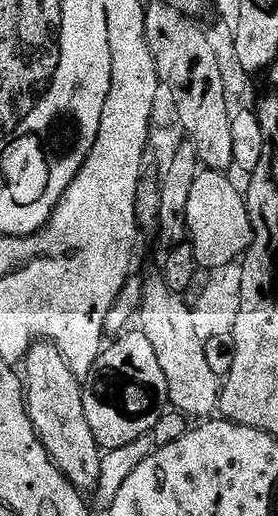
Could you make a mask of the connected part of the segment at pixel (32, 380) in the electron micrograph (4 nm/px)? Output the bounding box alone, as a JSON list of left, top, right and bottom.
[23,341,102,493]

